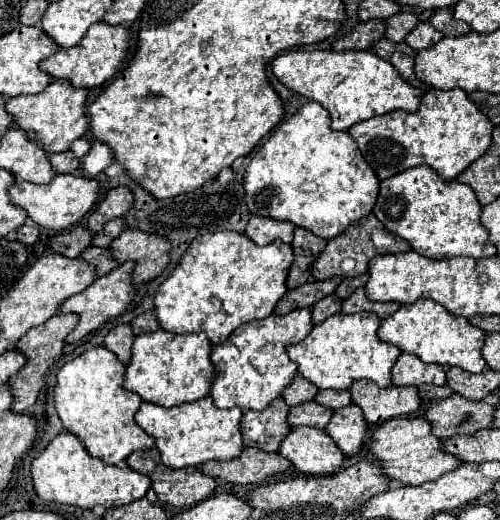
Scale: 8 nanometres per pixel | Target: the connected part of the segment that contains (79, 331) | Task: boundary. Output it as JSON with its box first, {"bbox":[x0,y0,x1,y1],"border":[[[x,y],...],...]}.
{"bbox":[61,262,135,342],"border":[[[125,262],[125,264],[121,264],[121,266],[117,266],[117,268],[113,268],[107,276],[103,276],[103,278],[97,278],[91,286],[87,286],[81,294],[75,294],[75,296],[71,296],[69,300],[65,300],[65,302],[61,302],[61,312],[63,314],[77,314],[79,316],[79,324],[71,330],[71,334],[65,338],[65,342],[75,342],[75,340],[81,340],[83,336],[87,336],[89,332],[93,332],[93,330],[97,330],[101,324],[105,324],[105,322],[109,322],[109,320],[113,320],[113,318],[117,318],[119,314],[123,314],[127,308],[129,308],[129,304],[131,304],[131,300],[133,300],[133,296],[135,296],[135,288],[133,288],[133,284],[131,284],[131,270],[133,270],[133,262]]]}

